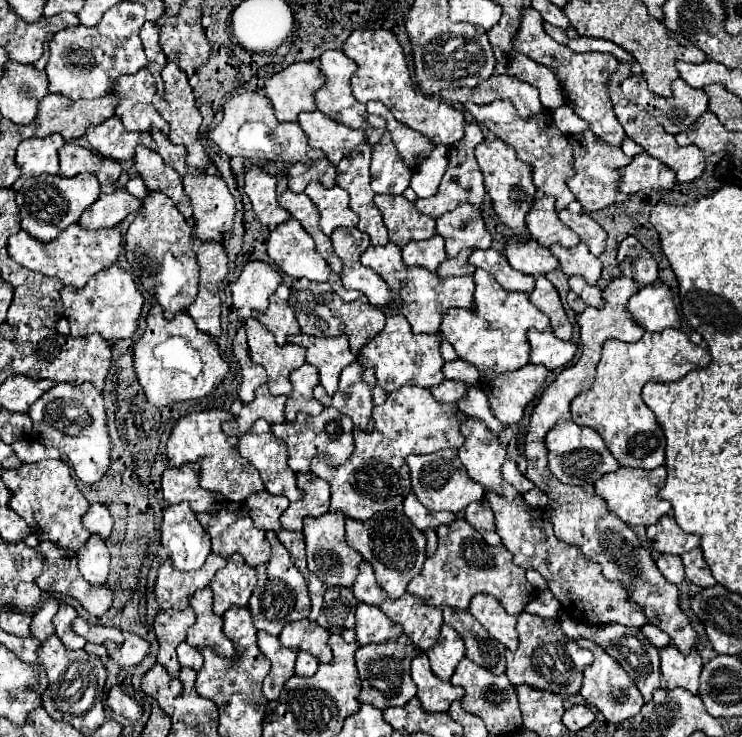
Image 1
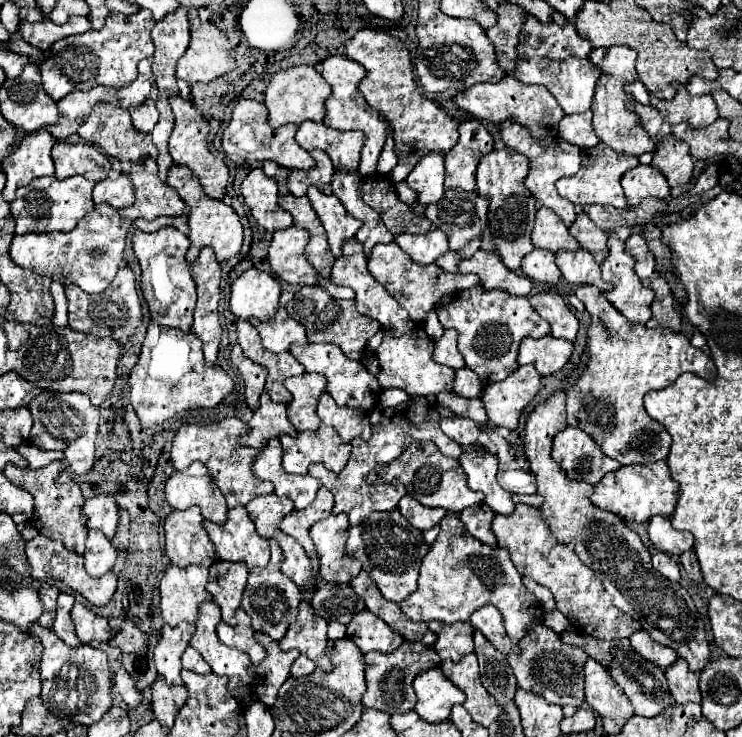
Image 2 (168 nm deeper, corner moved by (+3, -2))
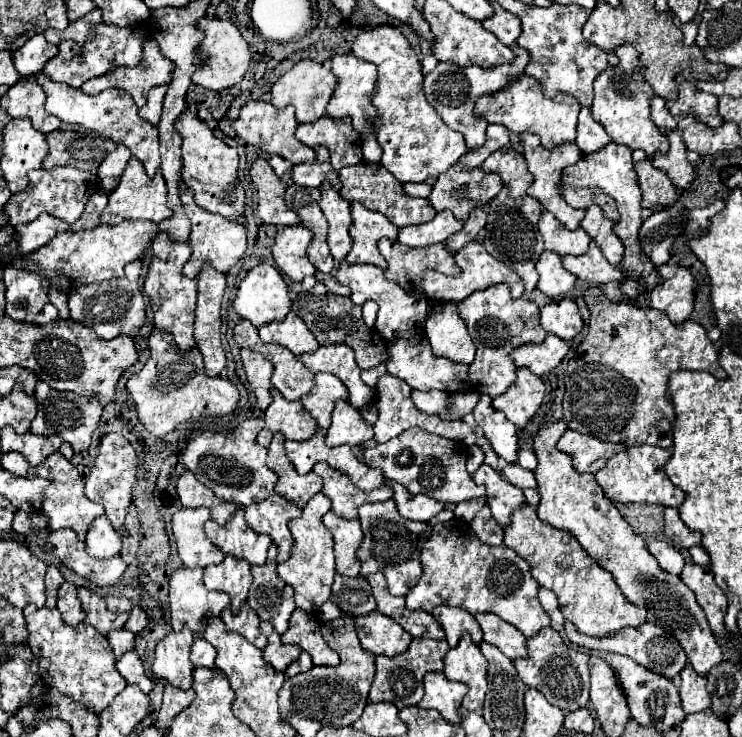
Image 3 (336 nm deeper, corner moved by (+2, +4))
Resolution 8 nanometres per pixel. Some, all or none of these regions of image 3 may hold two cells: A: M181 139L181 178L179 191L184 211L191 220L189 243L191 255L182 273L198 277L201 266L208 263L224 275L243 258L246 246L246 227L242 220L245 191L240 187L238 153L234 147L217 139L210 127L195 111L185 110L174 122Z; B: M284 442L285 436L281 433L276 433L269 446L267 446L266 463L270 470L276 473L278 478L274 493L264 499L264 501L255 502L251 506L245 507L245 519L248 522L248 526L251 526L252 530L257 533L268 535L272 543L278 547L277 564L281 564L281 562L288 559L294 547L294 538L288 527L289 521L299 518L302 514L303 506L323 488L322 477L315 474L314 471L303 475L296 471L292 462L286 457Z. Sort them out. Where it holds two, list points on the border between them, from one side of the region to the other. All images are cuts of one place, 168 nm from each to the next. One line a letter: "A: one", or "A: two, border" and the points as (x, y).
A: two, border (182, 180), (192, 191), (197, 205), (230, 219), (241, 220)
B: two, border (275, 492), (288, 497), (301, 509)

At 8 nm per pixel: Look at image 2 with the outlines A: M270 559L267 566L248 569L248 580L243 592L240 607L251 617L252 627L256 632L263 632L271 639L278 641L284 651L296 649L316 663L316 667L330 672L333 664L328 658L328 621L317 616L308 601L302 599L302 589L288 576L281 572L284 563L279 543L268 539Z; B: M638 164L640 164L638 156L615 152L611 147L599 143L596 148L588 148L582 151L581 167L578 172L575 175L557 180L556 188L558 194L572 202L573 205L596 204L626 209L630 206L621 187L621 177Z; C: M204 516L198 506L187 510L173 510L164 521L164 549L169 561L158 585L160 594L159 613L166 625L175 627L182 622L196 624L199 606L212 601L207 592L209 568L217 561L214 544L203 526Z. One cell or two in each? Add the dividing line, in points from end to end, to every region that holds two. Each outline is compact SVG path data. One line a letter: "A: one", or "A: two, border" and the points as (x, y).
A: two, border (302, 599), (297, 606), (296, 618), (288, 626), (282, 637), (277, 640)
B: one
C: two, border (169, 564), (175, 564), (179, 567), (198, 564), (208, 569)

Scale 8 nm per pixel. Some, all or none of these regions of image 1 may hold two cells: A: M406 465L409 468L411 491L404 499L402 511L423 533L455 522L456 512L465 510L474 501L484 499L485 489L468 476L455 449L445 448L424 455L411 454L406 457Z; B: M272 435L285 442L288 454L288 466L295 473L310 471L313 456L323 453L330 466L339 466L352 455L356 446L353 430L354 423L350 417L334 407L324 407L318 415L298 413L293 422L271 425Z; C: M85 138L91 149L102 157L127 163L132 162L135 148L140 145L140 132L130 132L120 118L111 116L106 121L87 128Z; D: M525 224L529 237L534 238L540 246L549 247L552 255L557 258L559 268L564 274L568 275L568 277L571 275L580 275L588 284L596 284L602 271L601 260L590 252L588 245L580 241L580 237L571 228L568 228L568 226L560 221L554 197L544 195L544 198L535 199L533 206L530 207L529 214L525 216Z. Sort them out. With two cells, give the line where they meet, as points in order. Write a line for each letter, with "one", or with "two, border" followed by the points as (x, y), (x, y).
A: two, border (412, 490), (415, 496), (428, 509), (432, 511), (453, 511), (455, 513)
B: one
C: one
D: two, border (581, 241), (572, 247), (564, 247), (557, 242), (549, 247)

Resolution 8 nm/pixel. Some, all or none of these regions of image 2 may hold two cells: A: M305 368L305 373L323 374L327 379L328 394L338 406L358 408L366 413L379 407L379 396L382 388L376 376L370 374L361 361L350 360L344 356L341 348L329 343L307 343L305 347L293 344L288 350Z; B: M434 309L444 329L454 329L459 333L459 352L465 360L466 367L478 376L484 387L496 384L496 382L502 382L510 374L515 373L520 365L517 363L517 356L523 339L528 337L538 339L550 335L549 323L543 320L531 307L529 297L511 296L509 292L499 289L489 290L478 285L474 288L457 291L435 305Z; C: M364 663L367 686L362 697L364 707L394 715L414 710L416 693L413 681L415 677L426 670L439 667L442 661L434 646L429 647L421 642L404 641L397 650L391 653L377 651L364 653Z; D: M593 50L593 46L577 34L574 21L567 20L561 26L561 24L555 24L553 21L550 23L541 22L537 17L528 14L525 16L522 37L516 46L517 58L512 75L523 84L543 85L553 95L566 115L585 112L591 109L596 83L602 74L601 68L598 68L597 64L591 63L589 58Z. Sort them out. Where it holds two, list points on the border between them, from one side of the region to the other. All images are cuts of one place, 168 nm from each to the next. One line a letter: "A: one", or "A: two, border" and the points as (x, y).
A: one
B: one
C: one
D: one

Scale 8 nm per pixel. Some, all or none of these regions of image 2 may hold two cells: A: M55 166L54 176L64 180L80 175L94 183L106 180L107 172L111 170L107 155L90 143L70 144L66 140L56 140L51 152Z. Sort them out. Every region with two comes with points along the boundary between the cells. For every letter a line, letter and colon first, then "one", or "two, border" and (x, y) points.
A: one

